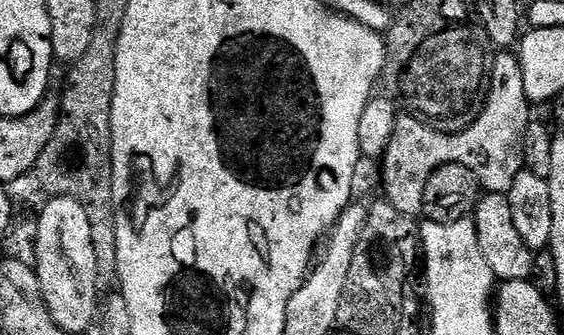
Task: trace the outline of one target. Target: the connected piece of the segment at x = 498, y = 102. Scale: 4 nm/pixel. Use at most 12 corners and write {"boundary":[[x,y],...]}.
{"boundary":[[519,56],[492,58],[473,125],[441,133],[397,116],[383,200],[424,212],[438,167],[470,167],[507,194],[525,172],[530,115]]}

